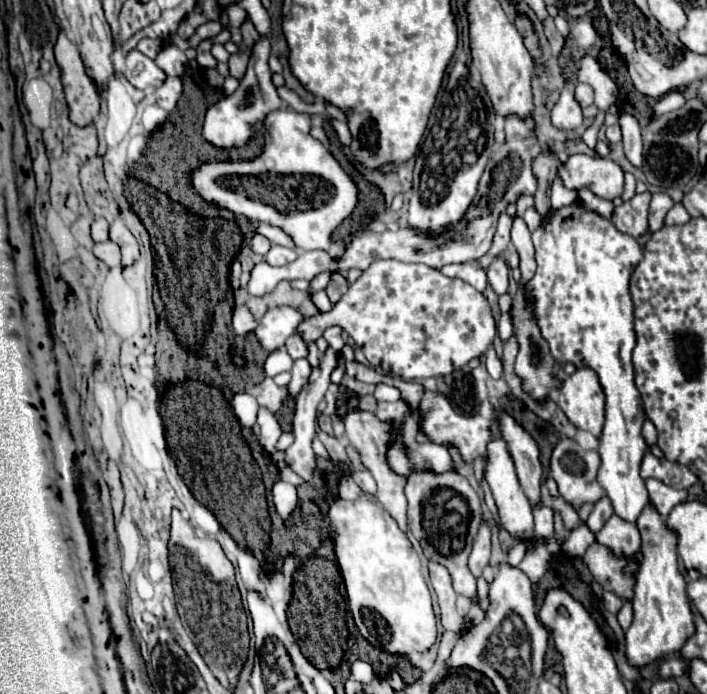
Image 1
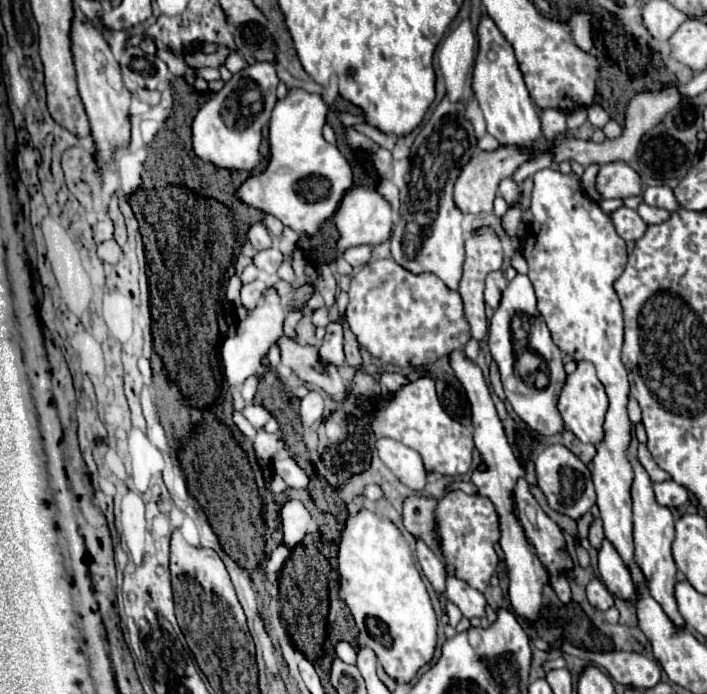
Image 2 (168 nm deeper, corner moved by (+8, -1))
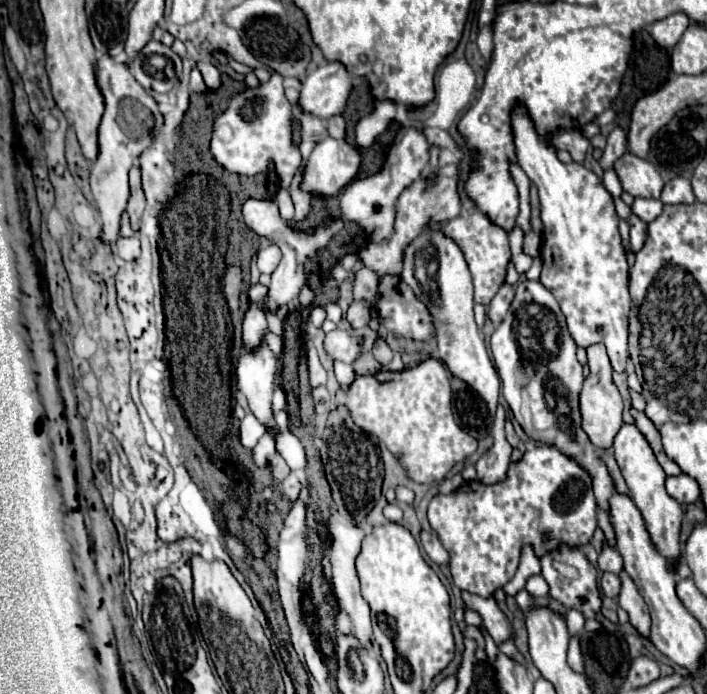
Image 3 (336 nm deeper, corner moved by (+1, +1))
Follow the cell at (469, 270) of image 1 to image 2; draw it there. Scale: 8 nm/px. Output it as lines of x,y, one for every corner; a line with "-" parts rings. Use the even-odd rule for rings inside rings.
479,229
477,235
467,237
467,241
465,241
465,265
463,265
463,275
459,281
459,293
461,293
463,303
465,303
465,313
467,313
467,319
471,323
473,339
477,339
479,345
487,337
487,317
485,317
485,303
483,303
485,277
487,277
487,273
497,271
501,265
503,265
503,245
491,229

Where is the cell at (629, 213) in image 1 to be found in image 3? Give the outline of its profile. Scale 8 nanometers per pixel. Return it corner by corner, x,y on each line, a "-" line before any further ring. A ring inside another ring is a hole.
630,215
628,219
630,223
630,247
634,253
638,253
646,241
646,233
648,233
648,225
644,221
640,221
636,215

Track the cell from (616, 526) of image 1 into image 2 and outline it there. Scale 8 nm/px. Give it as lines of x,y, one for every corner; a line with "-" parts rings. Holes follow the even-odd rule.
603,539
603,545
599,549
599,573
605,587
613,595
619,595
633,603
635,585
633,585
629,567
625,565
625,561
621,561
621,555
617,553
615,545
609,539

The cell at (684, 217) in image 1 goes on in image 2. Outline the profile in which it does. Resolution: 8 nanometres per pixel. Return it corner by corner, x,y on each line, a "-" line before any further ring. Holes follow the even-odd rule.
641,203
641,205
637,207
637,211
639,211
641,219
643,219
647,225
657,225
657,223
667,221
667,219
671,217
669,211
661,209
661,207
649,207
649,205
645,205
645,203

